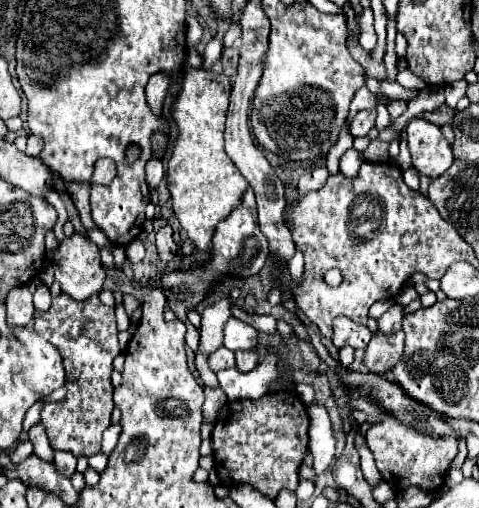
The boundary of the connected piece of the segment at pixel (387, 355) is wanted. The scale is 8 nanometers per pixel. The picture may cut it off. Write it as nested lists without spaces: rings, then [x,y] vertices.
[[[403,330],[393,332],[393,334],[381,334],[381,332],[377,332],[371,338],[371,342],[367,344],[367,348],[365,348],[363,364],[373,374],[387,372],[401,358],[401,354],[403,354],[403,342],[405,342]]]

